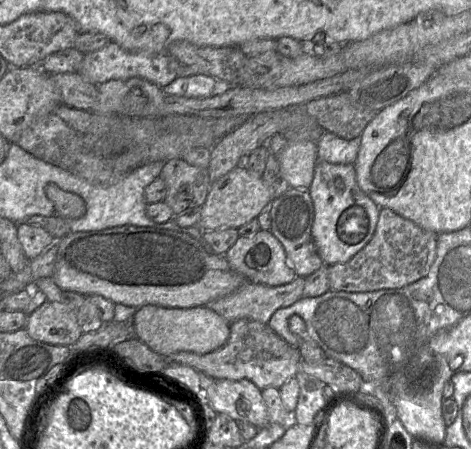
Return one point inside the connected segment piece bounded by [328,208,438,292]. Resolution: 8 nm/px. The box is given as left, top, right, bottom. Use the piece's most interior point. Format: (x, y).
(400, 252)

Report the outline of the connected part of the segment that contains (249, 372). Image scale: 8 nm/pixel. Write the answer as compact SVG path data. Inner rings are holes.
M244 318L230 323L230 335L227 342L215 351L206 354L176 352L163 356L168 363L177 363L192 367L214 380L242 380L253 382L260 390L280 388L289 379L296 376L300 369L299 349L288 344L267 323Z

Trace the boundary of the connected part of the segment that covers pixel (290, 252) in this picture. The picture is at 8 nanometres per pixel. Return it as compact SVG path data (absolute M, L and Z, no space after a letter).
M290 187L284 194L273 199L270 215L270 231L283 245L287 259L298 277L306 277L324 265L312 239L314 205L308 190Z

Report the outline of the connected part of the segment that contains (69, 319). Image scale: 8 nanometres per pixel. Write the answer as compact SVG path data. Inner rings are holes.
M46 301L27 317L23 328L39 342L72 346L83 334L75 314L66 306Z

